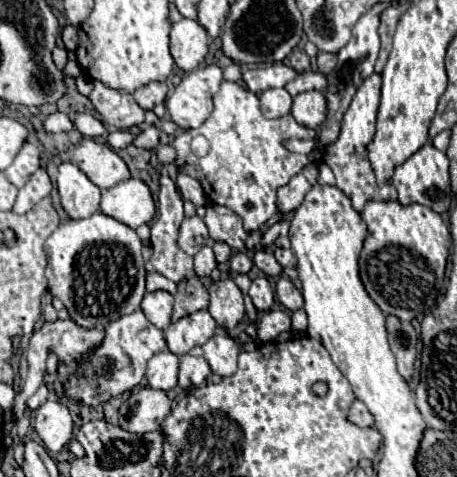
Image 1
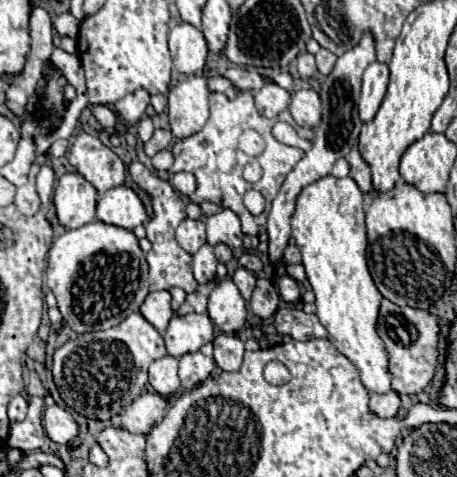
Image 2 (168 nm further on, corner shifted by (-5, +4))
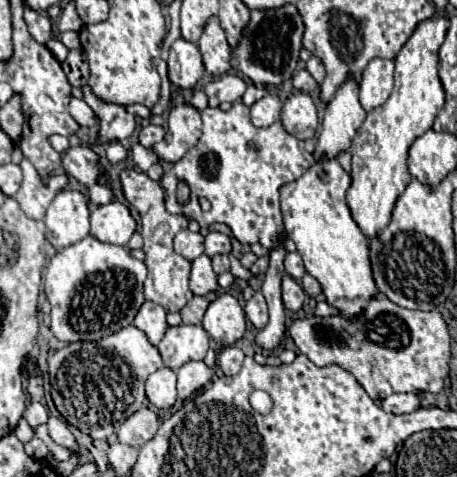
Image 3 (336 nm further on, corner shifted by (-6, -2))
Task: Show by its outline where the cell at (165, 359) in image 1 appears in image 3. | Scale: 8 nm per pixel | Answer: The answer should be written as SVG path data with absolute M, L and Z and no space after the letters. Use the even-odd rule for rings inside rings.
M160 367L146 379L146 397L158 409L170 409L176 401L176 373Z

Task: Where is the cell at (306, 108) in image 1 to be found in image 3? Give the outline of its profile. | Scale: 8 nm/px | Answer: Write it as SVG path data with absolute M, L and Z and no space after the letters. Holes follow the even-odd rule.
M294 91L282 109L282 123L284 127L298 139L310 139L316 135L318 127L318 113L312 97L302 91Z

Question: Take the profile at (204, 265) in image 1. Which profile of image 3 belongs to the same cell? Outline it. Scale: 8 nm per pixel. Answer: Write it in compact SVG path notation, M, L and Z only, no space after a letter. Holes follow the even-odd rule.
M200 255L192 261L190 289L194 295L206 295L210 291L218 291L218 275L212 269L212 261L208 255Z

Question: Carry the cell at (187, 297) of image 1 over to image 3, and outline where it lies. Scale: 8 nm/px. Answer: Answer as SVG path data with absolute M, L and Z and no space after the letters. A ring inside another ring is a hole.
M192 297L186 307L182 309L184 313L184 323L192 323L192 325L200 325L202 323L202 317L208 309L208 299L206 297Z

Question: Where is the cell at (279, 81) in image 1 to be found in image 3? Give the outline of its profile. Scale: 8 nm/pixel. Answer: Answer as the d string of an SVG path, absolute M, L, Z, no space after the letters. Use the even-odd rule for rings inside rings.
M226 73L226 75L214 79L212 83L208 83L208 85L204 87L204 91L206 91L208 97L210 97L210 107L216 107L216 105L220 105L222 101L230 101L230 103L240 101L240 97L242 97L244 91L246 91L246 83L244 83L238 75Z

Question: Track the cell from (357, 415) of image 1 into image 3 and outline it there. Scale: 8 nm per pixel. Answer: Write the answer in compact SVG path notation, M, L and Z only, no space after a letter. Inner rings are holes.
M394 393L390 397L386 397L382 401L382 409L386 413L394 413L394 415L402 415L402 413L410 413L410 411L416 411L420 405L416 393Z

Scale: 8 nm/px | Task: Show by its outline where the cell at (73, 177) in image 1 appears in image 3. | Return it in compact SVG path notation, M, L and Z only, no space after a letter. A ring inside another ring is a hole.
M76 189L60 191L50 203L44 223L50 231L50 243L56 249L84 239L90 233L88 199Z

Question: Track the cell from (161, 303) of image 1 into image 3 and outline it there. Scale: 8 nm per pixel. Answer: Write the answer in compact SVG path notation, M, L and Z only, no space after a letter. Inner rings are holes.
M144 301L144 305L140 307L138 315L134 317L134 325L138 329L142 329L150 343L158 345L160 339L164 337L166 329L168 329L168 323L166 323L166 309L158 303L152 303L152 301Z

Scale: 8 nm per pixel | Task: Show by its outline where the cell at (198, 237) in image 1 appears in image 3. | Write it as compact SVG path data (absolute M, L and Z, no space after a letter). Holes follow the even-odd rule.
M182 229L174 237L174 249L188 261L200 257L204 253L204 237L200 233L192 233L190 229Z

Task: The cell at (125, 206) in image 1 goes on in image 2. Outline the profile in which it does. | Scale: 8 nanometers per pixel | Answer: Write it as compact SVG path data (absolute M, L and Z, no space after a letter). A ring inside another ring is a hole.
M125 185L109 189L97 201L97 219L121 229L135 229L147 221L145 207L137 193Z

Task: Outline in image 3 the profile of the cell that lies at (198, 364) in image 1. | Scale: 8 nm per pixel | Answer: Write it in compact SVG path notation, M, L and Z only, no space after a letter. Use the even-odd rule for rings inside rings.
M188 361L178 369L178 397L186 399L204 387L212 377L212 369L204 361Z

